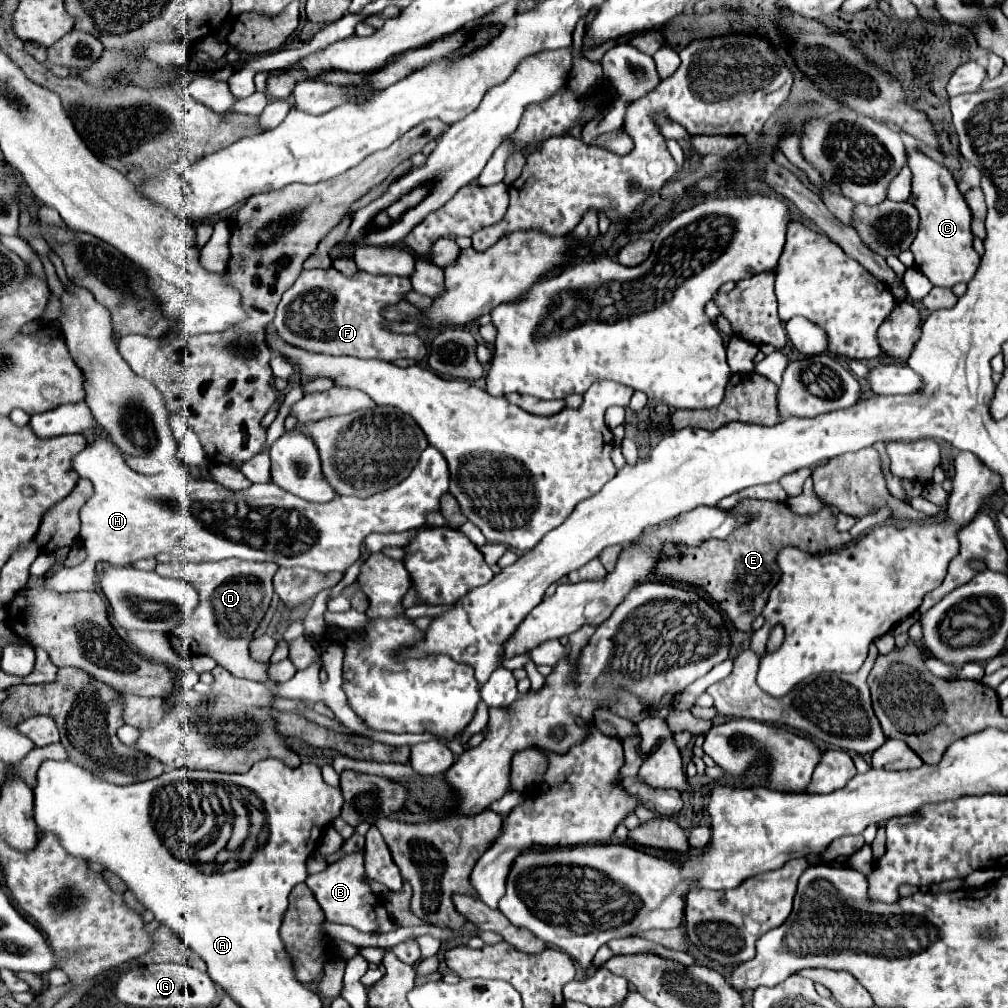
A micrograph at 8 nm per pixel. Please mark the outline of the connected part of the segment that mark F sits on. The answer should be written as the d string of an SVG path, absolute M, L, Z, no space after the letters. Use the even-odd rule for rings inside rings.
M303 269L299 279L283 293L273 319L273 331L289 345L311 353L351 355L361 359L393 361L399 357L423 359L427 349L417 335L393 335L383 329L379 309L403 299L411 289L409 277L367 275L345 277L331 269Z

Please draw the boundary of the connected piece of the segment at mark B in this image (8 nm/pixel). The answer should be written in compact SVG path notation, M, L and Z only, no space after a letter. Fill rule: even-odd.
M363 849L345 855L343 859L339 859L337 863L331 863L325 871L317 873L317 875L309 875L307 877L307 885L313 891L315 899L319 901L325 919L333 921L333 923L341 923L341 925L351 925L363 933L391 933L397 931L401 925L393 919L379 919L379 915L383 915L383 903L371 893L371 889L361 883L361 875L363 875Z

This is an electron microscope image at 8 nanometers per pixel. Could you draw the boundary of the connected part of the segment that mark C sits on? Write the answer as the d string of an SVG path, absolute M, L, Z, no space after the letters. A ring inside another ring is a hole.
M907 149L909 167L913 171L913 195L917 197L915 207L919 211L921 223L917 237L911 243L911 253L915 257L915 267L925 273L933 285L953 287L955 283L967 283L977 267L979 253L973 249L973 233L971 233L971 211L957 189L957 183L951 171L927 157L917 149Z

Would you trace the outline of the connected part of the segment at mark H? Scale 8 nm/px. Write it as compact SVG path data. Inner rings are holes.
M95 435L81 453L77 453L71 461L75 473L93 483L95 493L81 509L81 539L87 549L87 559L71 569L61 569L51 579L47 577L47 585L57 591L94 591L97 563L109 565L129 565L137 559L149 559L159 553L169 553L175 559L189 561L217 561L225 557L239 557L247 561L273 561L281 567L309 567L321 571L347 571L359 557L363 539L369 533L401 533L415 527L425 525L425 515L429 511L439 509L439 497L447 493L449 487L449 469L447 461L435 447L427 447L421 453L411 475L377 495L367 499L361 497L335 497L329 503L309 503L303 501L273 483L251 485L245 491L229 491L213 479L185 479L177 483L163 483L161 475L141 475L133 471L119 449L111 445L109 437Z

